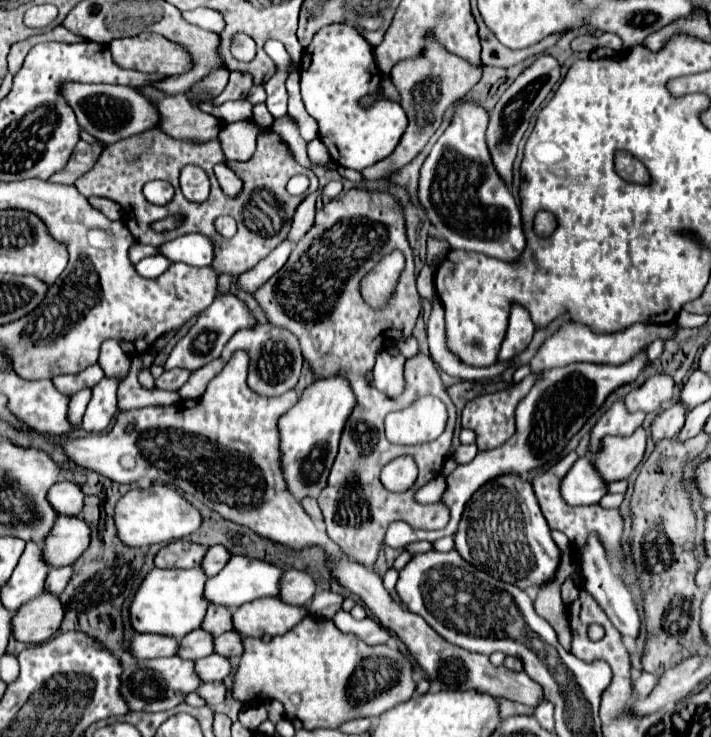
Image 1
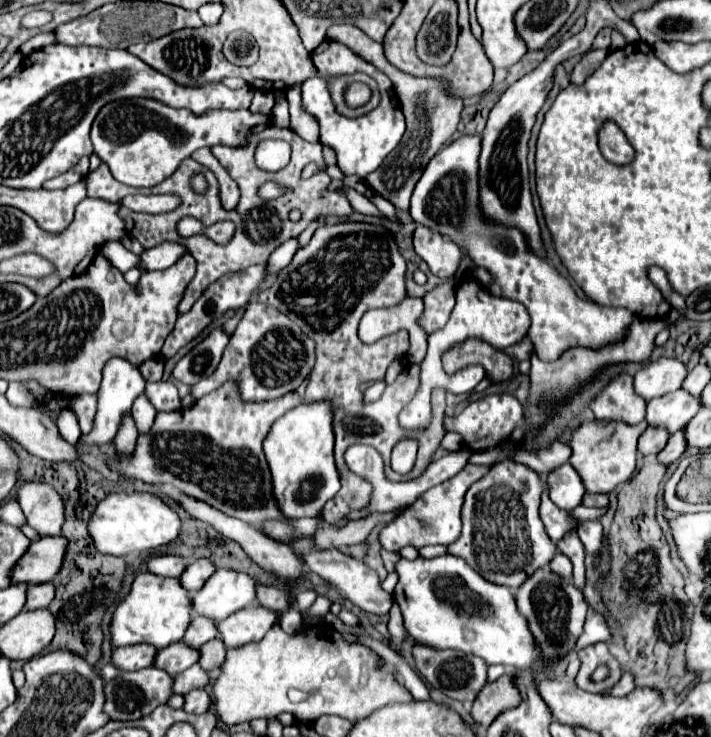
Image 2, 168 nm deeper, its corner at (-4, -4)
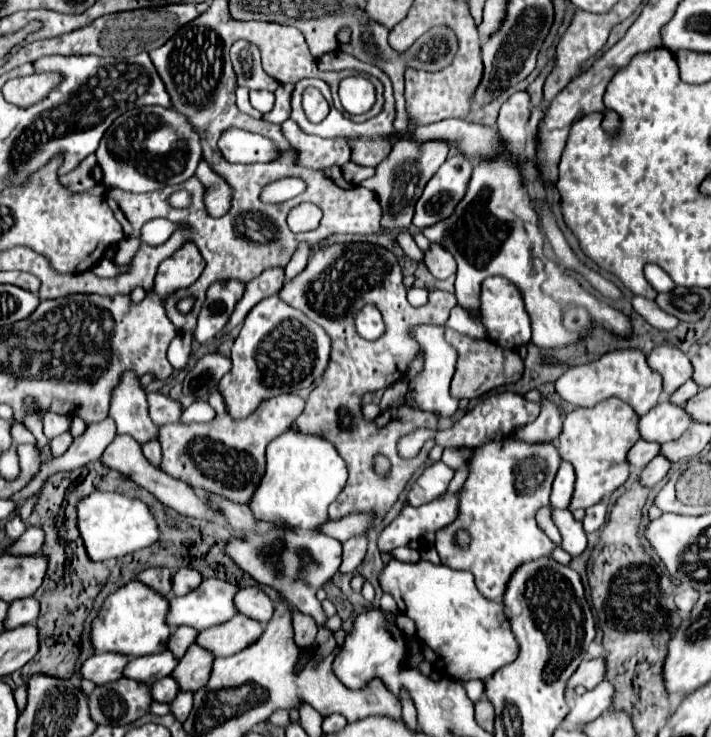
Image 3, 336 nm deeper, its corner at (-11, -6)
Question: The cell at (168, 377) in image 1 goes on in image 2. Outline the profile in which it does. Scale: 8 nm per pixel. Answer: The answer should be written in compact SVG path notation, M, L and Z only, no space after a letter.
M160 380L160 382L146 384L146 396L158 412L174 412L182 408L178 398L178 388L174 386L174 382Z

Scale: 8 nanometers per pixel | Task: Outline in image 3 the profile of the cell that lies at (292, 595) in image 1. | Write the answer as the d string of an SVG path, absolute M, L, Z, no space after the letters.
M241 588L235 594L235 610L247 618L253 618L261 624L267 624L273 616L273 602L261 588Z

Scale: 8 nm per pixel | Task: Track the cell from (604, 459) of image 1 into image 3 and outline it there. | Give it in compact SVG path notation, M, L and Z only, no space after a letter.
M609 398L607 402L599 402L593 408L577 408L565 416L563 432L559 434L557 442L561 458L569 460L577 474L575 496L571 498L569 506L571 512L597 504L603 496L617 490L629 478L625 456L627 450L639 440L637 422L639 416L619 398Z

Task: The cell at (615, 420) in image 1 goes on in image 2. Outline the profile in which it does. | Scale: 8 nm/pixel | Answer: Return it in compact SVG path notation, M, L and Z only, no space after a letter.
M628 374L612 380L590 408L596 420L620 420L624 424L640 424L646 416L646 402L634 394Z

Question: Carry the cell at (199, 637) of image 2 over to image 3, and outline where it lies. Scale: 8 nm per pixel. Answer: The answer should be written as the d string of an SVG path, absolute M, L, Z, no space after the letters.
M179 626L171 632L171 642L167 642L167 650L171 650L175 658L181 658L187 652L187 646L195 642L195 636L197 636L197 630L189 626Z

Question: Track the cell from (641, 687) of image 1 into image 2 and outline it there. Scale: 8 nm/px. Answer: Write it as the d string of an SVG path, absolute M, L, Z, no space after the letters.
M622 674L620 682L612 688L610 694L614 694L614 696L626 696L626 694L630 694L634 690L636 690L636 682L634 682L632 674Z

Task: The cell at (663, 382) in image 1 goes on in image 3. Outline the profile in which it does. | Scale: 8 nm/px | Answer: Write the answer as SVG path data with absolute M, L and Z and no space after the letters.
M669 344L653 348L647 356L647 362L653 370L657 370L663 376L663 396L673 394L693 374L693 366L687 354Z

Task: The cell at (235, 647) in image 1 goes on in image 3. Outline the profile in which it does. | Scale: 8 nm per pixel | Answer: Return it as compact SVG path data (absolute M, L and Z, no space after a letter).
M191 644L179 660L179 666L175 666L175 674L171 674L171 678L179 682L179 692L197 692L203 688L211 676L211 664L213 656L201 646Z

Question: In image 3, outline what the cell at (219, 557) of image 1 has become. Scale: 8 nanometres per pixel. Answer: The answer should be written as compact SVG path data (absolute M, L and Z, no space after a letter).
M179 568L171 582L173 582L173 594L175 596L183 596L191 590L195 590L195 586L199 586L199 582L203 580L203 576L197 572L197 570L191 570L191 568Z

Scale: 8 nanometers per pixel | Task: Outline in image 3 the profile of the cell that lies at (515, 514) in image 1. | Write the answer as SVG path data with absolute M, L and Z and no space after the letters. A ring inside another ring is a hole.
M507 438L501 442L487 442L485 446L473 448L469 460L465 462L469 474L459 490L459 514L451 526L439 530L435 538L435 546L441 558L441 564L459 568L459 570L469 570L475 576L475 584L479 586L479 592L491 600L501 600L503 590L513 574L513 570L527 560L535 560L541 556L549 556L555 544L539 530L535 522L535 512L541 506L549 506L549 494L551 494L551 484L553 478L559 470L561 458L557 452L557 446L553 442L519 442L517 438ZM457 530L469 530L471 532L471 546L459 548L453 544L455 532Z

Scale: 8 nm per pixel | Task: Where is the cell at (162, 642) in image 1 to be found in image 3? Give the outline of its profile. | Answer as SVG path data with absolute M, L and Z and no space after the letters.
M107 652L107 654L93 654L81 664L81 678L95 682L97 686L103 686L107 682L115 682L123 676L123 668L129 662L127 656Z

